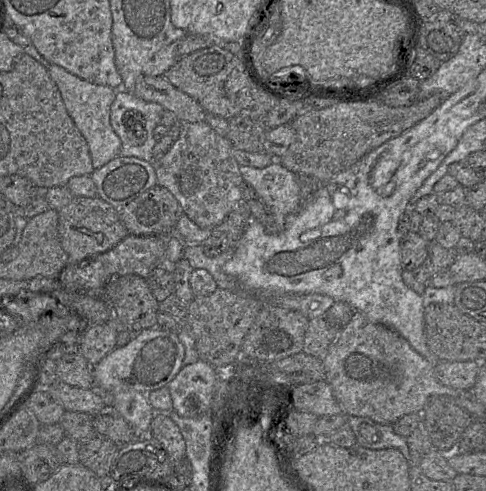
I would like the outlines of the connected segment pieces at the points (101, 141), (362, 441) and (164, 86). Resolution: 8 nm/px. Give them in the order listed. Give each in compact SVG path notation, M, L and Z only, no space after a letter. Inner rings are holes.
M50 64L48 72L61 93L70 117L88 144L94 169L102 167L119 156L121 140L110 123L111 105L117 90L86 81L57 64Z
M347 416L346 424L352 429L356 444L367 449L394 448L410 461L406 437L396 434L392 425L376 423L367 417Z
M140 76L132 90L132 93L138 98L160 104L164 110L172 112L179 122L199 122L206 121L206 111L191 96L177 89L164 76Z

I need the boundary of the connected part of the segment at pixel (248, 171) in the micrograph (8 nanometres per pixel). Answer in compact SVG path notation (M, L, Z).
M277 160L264 168L240 166L240 173L272 214L271 225L264 225L266 231L280 233L287 216L301 207L298 177Z

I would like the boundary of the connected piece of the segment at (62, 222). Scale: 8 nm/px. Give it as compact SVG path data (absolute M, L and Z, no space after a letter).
M73 197L71 202L58 210L58 235L61 246L69 258L69 265L80 265L86 260L99 255L118 244L130 233L120 220L115 208L99 197Z

